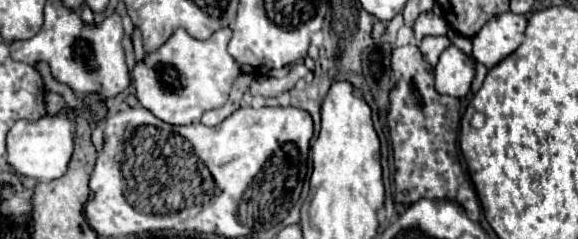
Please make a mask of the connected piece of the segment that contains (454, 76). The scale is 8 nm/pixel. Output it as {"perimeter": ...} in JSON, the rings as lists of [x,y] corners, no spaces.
{"perimeter":[[[450,44],[440,54],[440,62],[434,68],[436,90],[440,94],[462,98],[470,92],[474,74],[476,74],[476,62],[468,54],[464,54],[460,48]]]}

